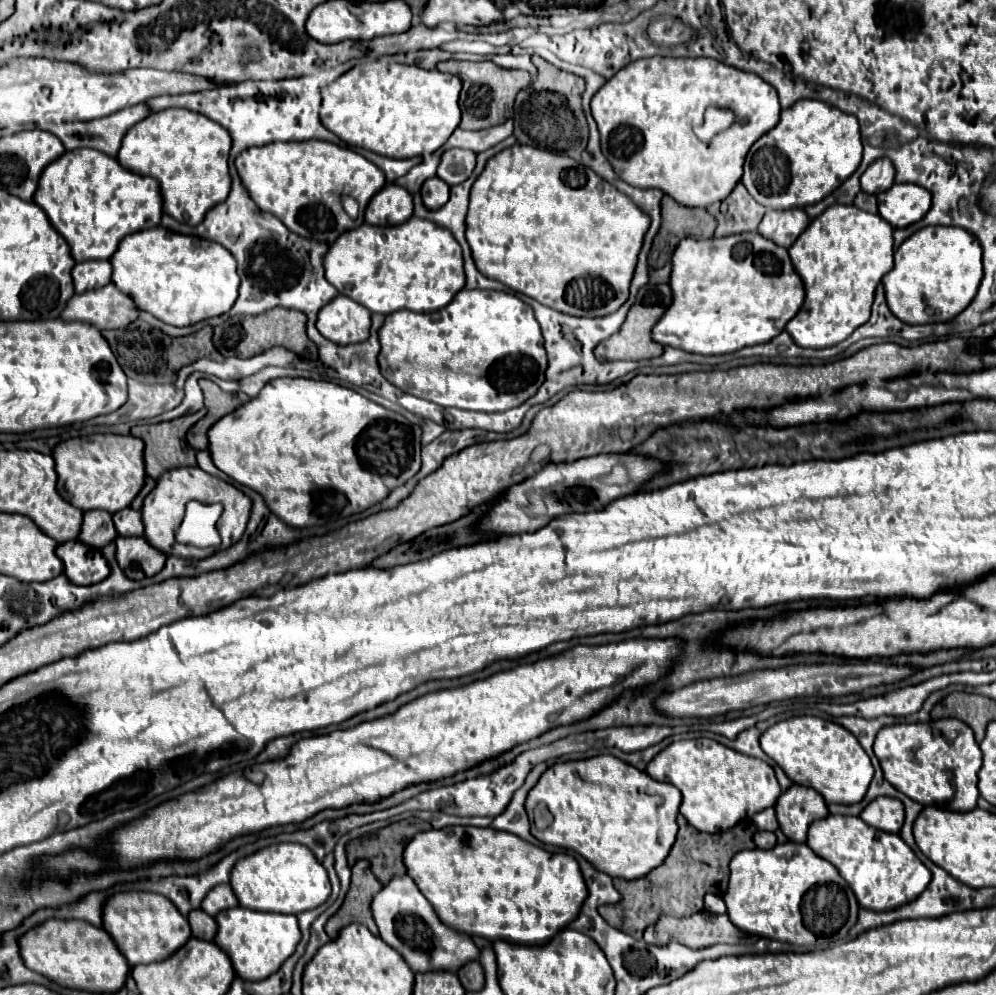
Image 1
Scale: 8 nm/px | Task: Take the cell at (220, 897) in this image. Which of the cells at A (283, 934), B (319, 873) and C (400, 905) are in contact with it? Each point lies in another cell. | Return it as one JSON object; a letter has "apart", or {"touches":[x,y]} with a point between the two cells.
{"A":{"touches":[226,909]},"B":{"touches":[234,893]},"C":"apart"}

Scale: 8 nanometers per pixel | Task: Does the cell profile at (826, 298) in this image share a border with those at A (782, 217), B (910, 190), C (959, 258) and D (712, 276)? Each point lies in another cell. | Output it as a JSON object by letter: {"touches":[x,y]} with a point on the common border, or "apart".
{"A":{"touches":[800,235]},"B":{"touches":[885,220]},"C":{"touches":[892,265]},"D":{"touches":[801,283]}}

